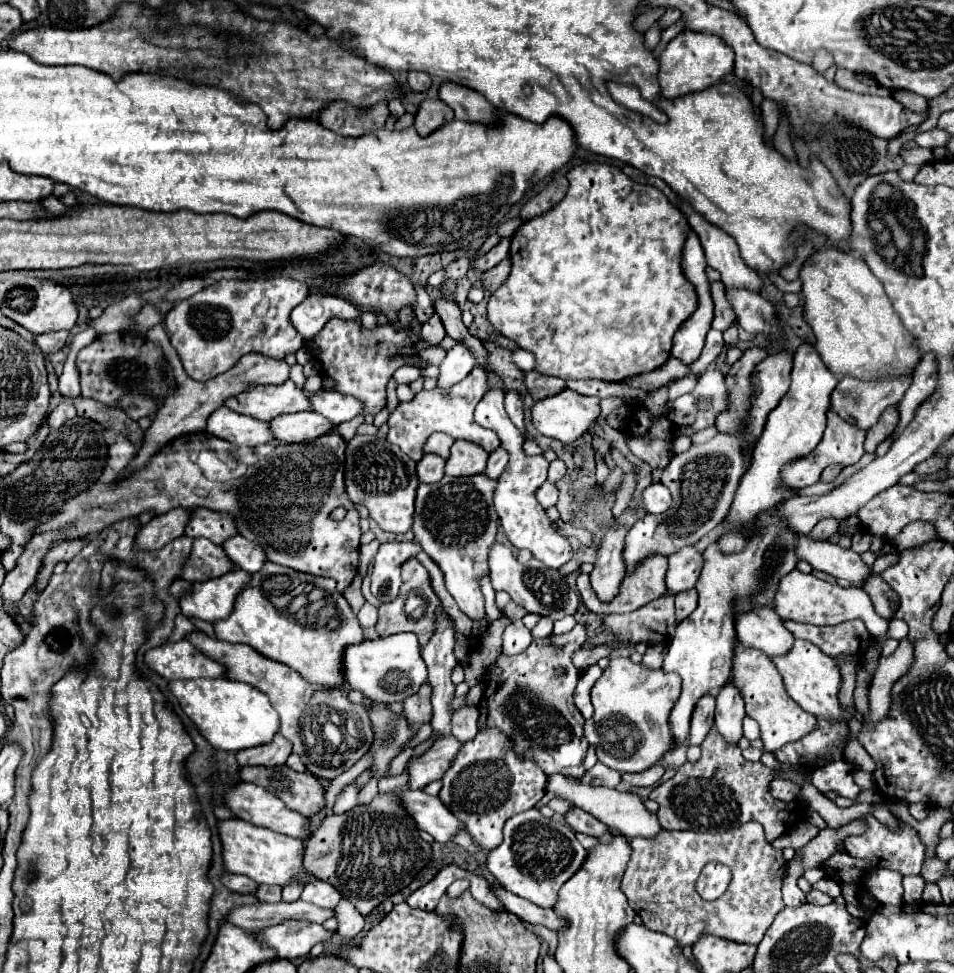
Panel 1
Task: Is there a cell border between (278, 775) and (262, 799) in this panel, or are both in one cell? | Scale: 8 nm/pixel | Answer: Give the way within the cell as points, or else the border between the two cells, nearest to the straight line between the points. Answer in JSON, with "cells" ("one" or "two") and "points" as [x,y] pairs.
{"cells":"two","points":[[241,781],[262,786],[265,790],[275,794],[277,798],[280,798],[291,810],[296,810],[299,814],[309,817]]}

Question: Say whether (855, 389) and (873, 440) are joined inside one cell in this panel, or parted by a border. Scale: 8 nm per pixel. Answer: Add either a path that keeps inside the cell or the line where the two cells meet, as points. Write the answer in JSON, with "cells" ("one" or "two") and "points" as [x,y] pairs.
{"cells":"two","points":[[866,431],[869,431],[879,421],[881,414],[887,408],[889,408],[889,406],[898,405]]}

